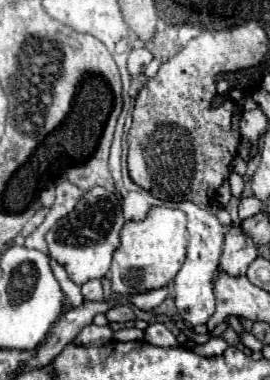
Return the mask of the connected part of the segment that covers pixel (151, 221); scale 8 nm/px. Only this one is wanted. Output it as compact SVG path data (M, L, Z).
M151 207L145 219L127 221L121 229L121 247L113 253L111 285L115 293L135 295L149 289L159 289L173 281L187 253L185 213L169 207Z

